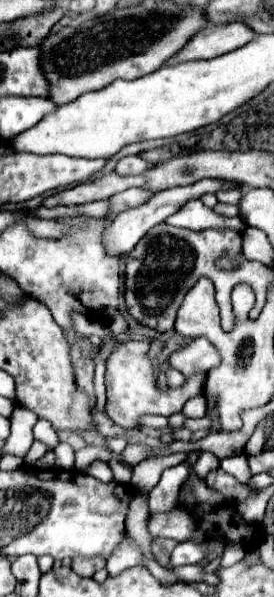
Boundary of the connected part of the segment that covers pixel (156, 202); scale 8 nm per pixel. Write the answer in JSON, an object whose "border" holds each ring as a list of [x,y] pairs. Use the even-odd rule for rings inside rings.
{"border":[[[196,181],[192,185],[186,185],[186,187],[180,187],[180,189],[168,189],[168,191],[160,191],[160,193],[154,193],[144,205],[136,207],[136,209],[128,209],[124,213],[120,213],[108,229],[104,229],[104,247],[108,251],[108,255],[114,255],[114,257],[122,257],[126,253],[130,253],[130,249],[146,235],[146,231],[150,231],[154,225],[162,223],[166,217],[170,217],[172,213],[176,213],[186,201],[190,199],[200,199],[204,193],[216,193],[218,189],[234,189],[238,187],[236,183],[230,183],[230,181]]]}

